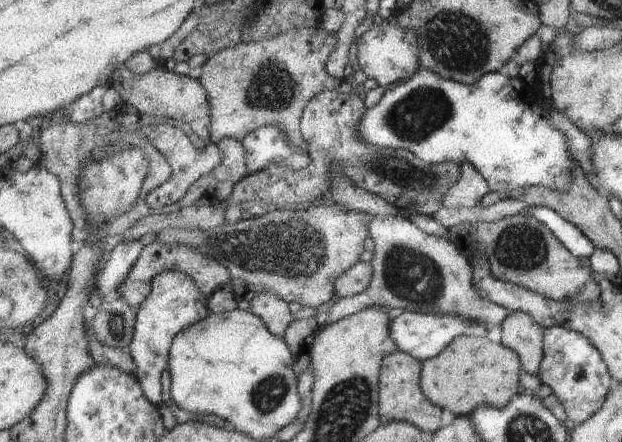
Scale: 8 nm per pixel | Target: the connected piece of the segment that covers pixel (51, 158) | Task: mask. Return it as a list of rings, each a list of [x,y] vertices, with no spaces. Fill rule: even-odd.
[[[119,110],[107,112],[103,117],[87,123],[60,123],[49,127],[41,136],[40,148],[42,158],[40,164],[45,166],[46,169],[54,173],[62,181],[62,196],[68,205],[68,210],[75,224],[74,240],[77,242],[89,241],[94,235],[101,239],[119,234],[126,235],[143,218],[156,214],[156,211],[150,209],[151,195],[159,186],[164,186],[174,173],[174,169],[171,167],[169,160],[167,160],[167,156],[163,152],[159,152],[146,137],[141,137],[141,140],[137,140],[136,144],[146,153],[146,156],[150,160],[150,174],[144,183],[139,206],[133,208],[132,211],[125,215],[109,219],[100,227],[96,227],[88,219],[88,211],[82,202],[82,187],[80,186],[80,181],[82,180],[84,171],[92,164],[92,161],[101,161],[111,152],[113,142],[111,142],[112,139],[110,136],[116,133],[115,123],[113,122],[113,115],[115,114],[119,114]],[[83,130],[94,130],[95,132],[89,138],[85,138],[83,136]]]

